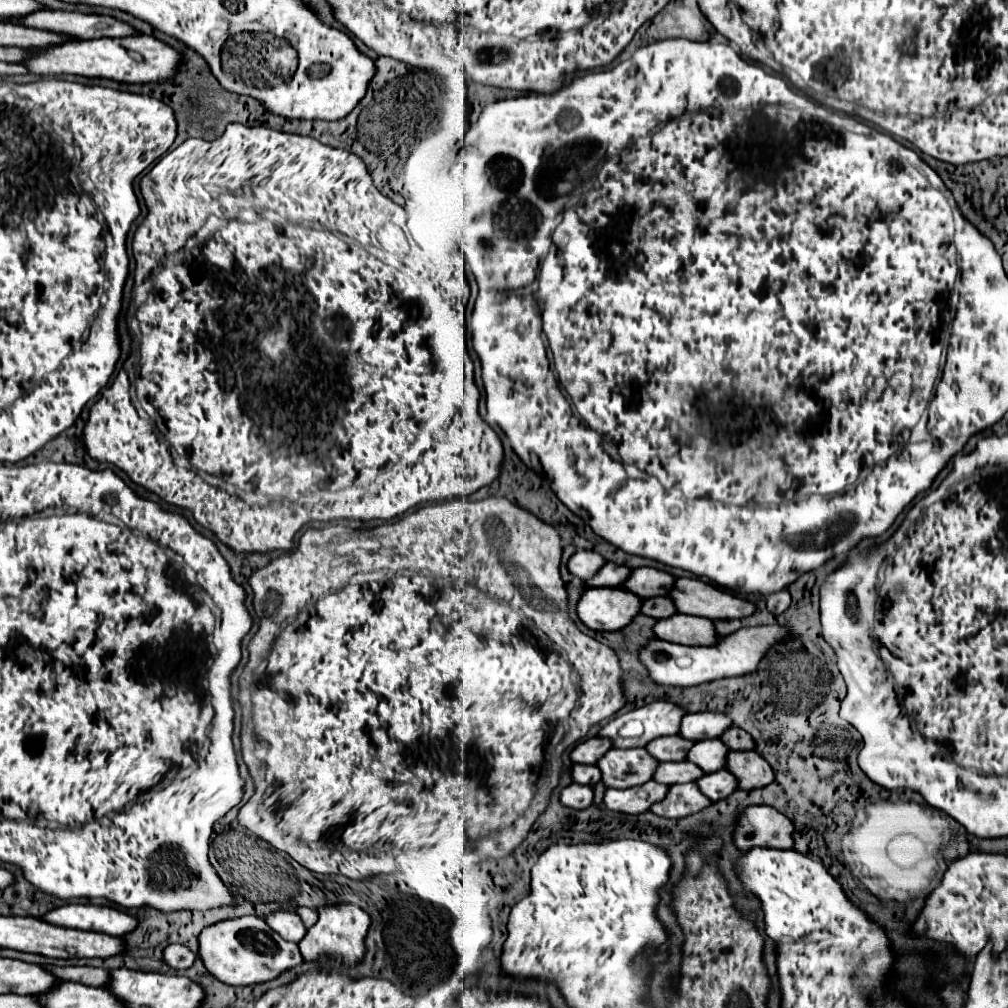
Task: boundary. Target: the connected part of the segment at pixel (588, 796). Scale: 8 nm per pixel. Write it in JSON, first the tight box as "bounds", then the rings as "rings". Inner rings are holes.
{"bounds":[560,785,592,809],"rings":[[[568,785],[560,793],[560,803],[570,809],[584,809],[592,803],[592,787],[590,785]]]}

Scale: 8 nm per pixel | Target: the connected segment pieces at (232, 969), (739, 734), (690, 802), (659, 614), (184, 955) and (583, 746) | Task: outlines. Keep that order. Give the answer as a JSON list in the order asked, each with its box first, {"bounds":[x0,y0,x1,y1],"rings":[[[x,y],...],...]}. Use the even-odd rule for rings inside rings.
[{"bounds":[198,915,302,987],"rings":[[[244,915],[238,919],[226,919],[226,921],[208,925],[198,935],[198,945],[200,945],[198,953],[204,967],[222,983],[234,985],[234,987],[270,981],[278,977],[282,971],[302,963],[298,945],[282,941],[278,933],[270,931],[268,925],[254,915]]]},{"bounds":[720,727,754,751],"rings":[[[728,727],[728,729],[720,735],[720,741],[722,741],[728,749],[732,749],[732,751],[750,751],[750,749],[754,749],[752,737],[750,737],[746,731],[742,731],[740,727]]]},{"bounds":[650,783,712,819],"rings":[[[684,783],[684,785],[670,785],[668,793],[662,801],[654,803],[650,807],[652,813],[668,819],[680,819],[688,817],[692,813],[698,813],[700,809],[708,807],[712,801],[698,791],[696,785]]]},{"bounds":[640,597,676,619],"rings":[[[650,597],[650,599],[644,599],[644,601],[642,601],[640,613],[650,615],[650,617],[654,617],[654,619],[662,619],[662,617],[674,615],[676,609],[674,609],[674,605],[670,605],[668,597]]]},{"bounds":[164,945,194,969],"rings":[[[168,945],[164,949],[164,961],[170,969],[188,969],[194,963],[194,953],[184,945]]]},{"bounds":[570,737,612,765],"rings":[[[592,737],[592,739],[586,739],[586,741],[578,743],[578,745],[572,749],[570,759],[572,759],[572,763],[594,765],[610,747],[612,747],[612,743],[610,743],[608,739]]]}]

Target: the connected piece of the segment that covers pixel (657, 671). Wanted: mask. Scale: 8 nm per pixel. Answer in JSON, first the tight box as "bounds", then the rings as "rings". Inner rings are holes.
{"bounds":[638,625,786,687],"rings":[[[776,625],[776,627],[746,627],[732,635],[722,637],[720,643],[710,647],[688,647],[662,639],[652,639],[640,649],[638,659],[648,671],[650,681],[654,681],[656,685],[694,687],[714,679],[738,677],[754,671],[758,667],[758,661],[762,659],[762,653],[766,653],[766,649],[774,641],[782,641],[782,637],[786,637],[786,629],[778,629]]]}

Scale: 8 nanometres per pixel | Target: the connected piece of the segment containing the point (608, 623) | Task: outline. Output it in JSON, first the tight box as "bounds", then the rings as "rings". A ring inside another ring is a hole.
{"bounds":[576,587,638,631],"rings":[[[588,587],[576,605],[580,621],[592,631],[618,631],[638,613],[638,595],[620,587]]]}

